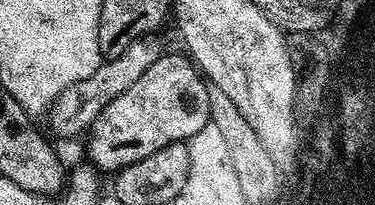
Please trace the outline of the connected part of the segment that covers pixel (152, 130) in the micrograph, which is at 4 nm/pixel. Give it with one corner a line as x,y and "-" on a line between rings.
161,53
158,61
125,89
98,117
86,132
88,155
93,167
101,172
115,173
150,153
158,153
171,143
183,143
194,137
210,121
210,97
208,83
200,68
187,54
168,55

